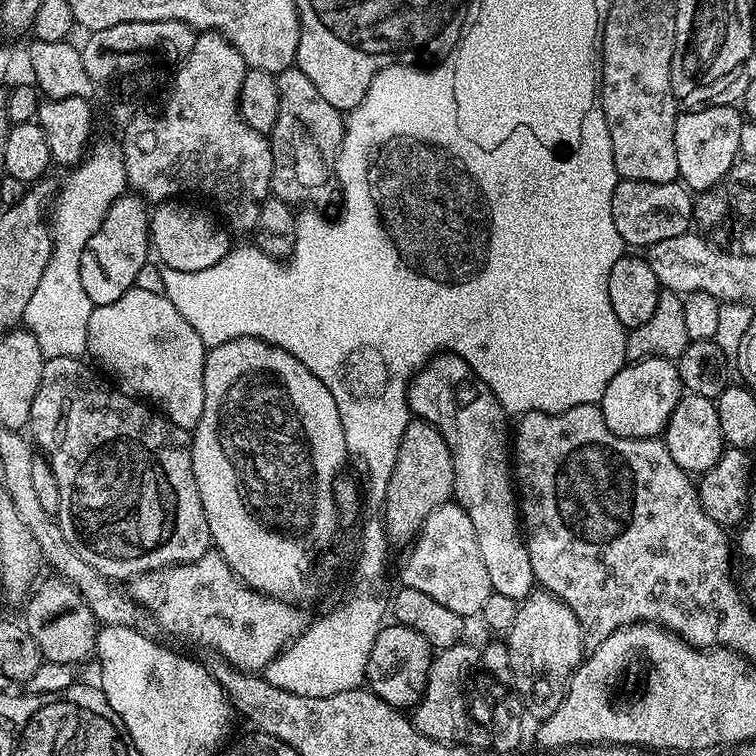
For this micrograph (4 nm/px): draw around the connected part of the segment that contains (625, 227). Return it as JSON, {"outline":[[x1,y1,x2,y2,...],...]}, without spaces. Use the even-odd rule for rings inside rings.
{"outline":[[617,179,612,199,614,226,618,226,618,234,622,234,629,249,647,250,654,242,662,242,665,238,678,238,678,234,693,227,693,203,693,193,680,182,659,184]]}

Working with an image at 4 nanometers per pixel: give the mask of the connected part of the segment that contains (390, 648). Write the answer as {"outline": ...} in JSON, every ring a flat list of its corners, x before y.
{"outline":[[389,623,381,628,378,638,374,638,374,650,370,650,368,659,367,687,390,706,411,710,424,696,433,655,422,634,414,634,414,630,401,624]]}

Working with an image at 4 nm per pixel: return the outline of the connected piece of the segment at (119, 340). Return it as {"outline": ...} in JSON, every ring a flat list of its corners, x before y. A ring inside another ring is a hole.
{"outline":[[133,286,129,292,122,294,122,298,118,298,118,302,93,307,88,327,87,355,97,360,95,363,99,371,107,374,121,392,137,401,147,402,167,419,173,420,179,428,194,430,198,426,204,405,206,349,202,338,194,334,194,326,190,326,190,322,186,322,186,318,174,310,174,302,170,302,164,293,151,293]]}

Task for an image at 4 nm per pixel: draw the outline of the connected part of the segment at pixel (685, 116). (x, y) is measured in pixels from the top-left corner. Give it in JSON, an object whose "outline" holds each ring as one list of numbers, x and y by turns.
{"outline":[[712,104,709,108,681,111,674,126,674,150,678,150,680,180,693,193,707,192,723,181,740,156,738,142,742,139,742,126,746,122,741,109,732,104]]}

